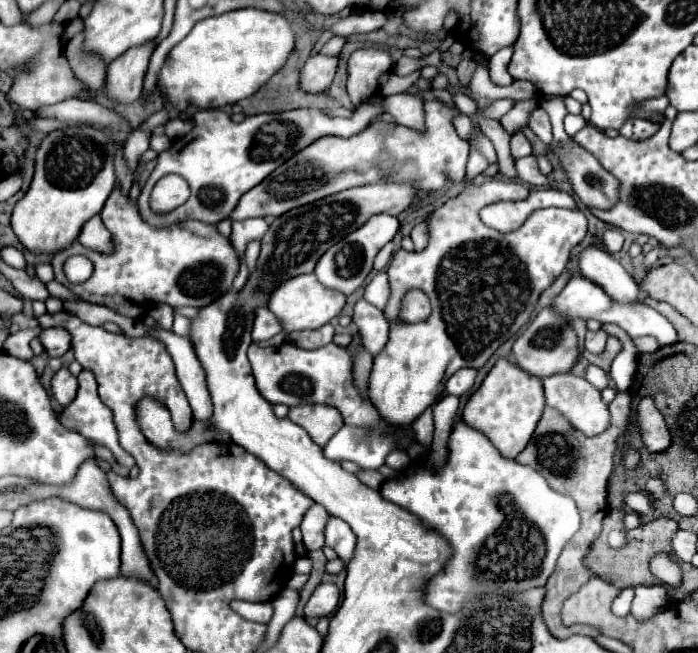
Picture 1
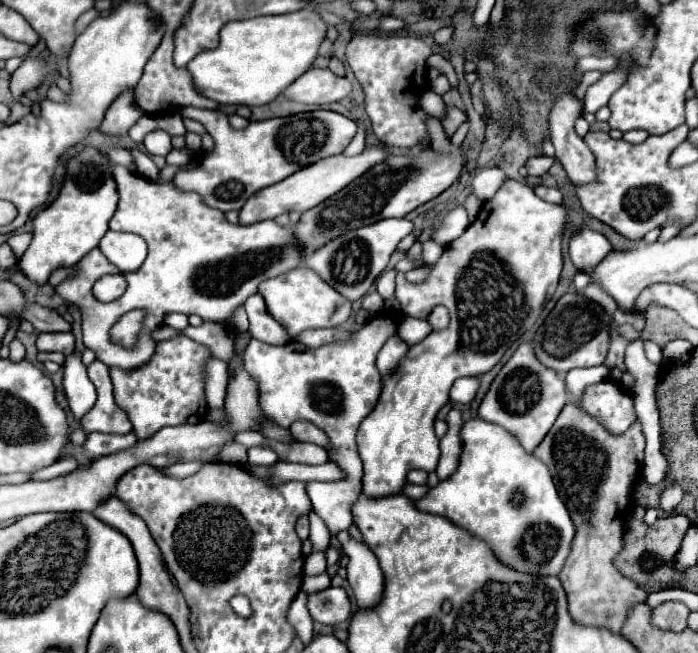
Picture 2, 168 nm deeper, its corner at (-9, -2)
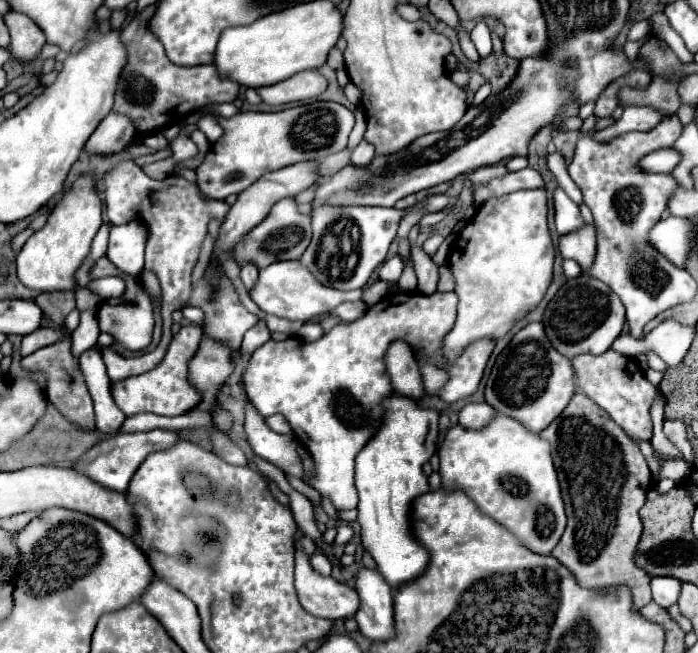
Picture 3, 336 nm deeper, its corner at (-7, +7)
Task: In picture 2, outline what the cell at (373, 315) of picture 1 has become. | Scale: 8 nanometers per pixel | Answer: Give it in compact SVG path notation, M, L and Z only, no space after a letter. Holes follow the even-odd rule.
M391 337L377 355L377 367L381 375L391 375L407 351L409 351L409 345L403 339Z

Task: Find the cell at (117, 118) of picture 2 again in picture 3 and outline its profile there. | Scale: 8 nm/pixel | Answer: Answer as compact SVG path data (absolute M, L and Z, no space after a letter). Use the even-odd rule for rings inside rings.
M109 112L87 140L85 150L91 154L115 154L123 150L131 138L135 138L135 124L129 116Z

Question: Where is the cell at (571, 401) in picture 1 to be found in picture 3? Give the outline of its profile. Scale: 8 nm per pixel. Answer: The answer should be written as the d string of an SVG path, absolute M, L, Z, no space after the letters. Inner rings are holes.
M607 350L601 356L591 356L591 354L583 354L583 356L575 356L573 360L573 370L577 376L577 384L579 388L597 404L601 406L627 434L649 440L651 438L651 416L649 416L649 408L655 396L655 388L645 380L643 370L637 366L635 360L617 354L613 350Z

